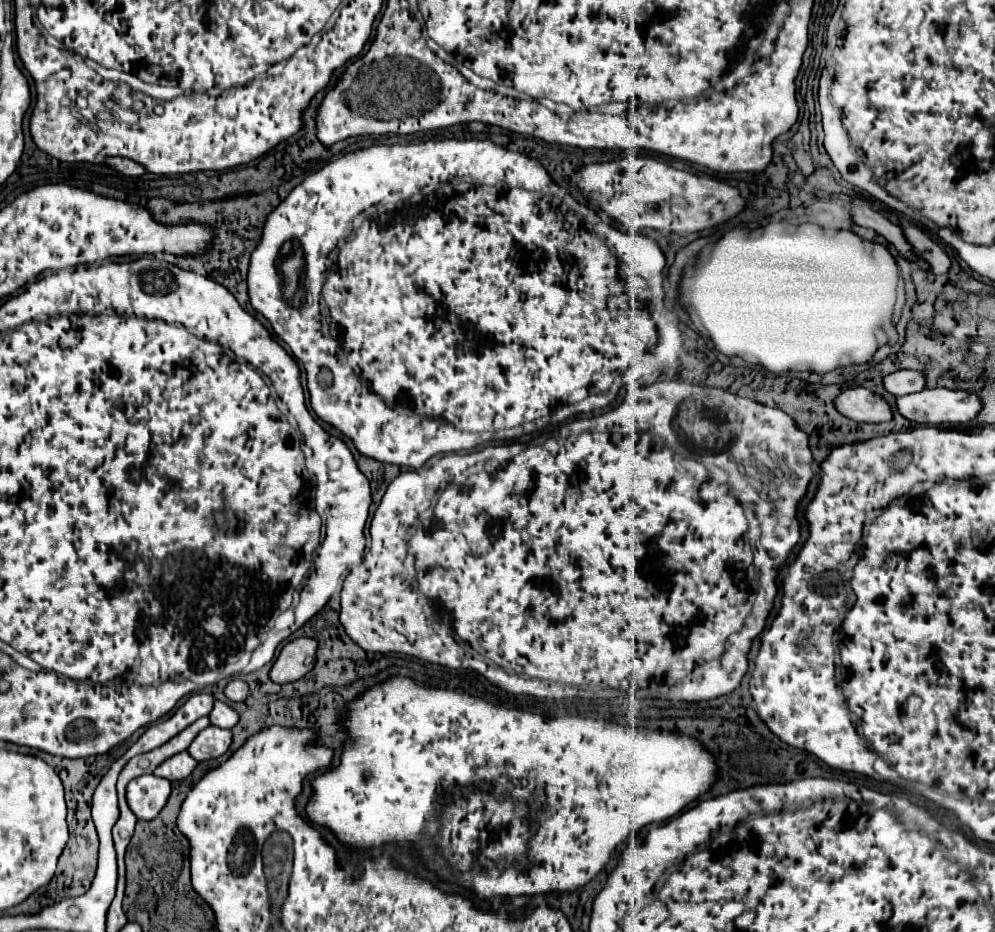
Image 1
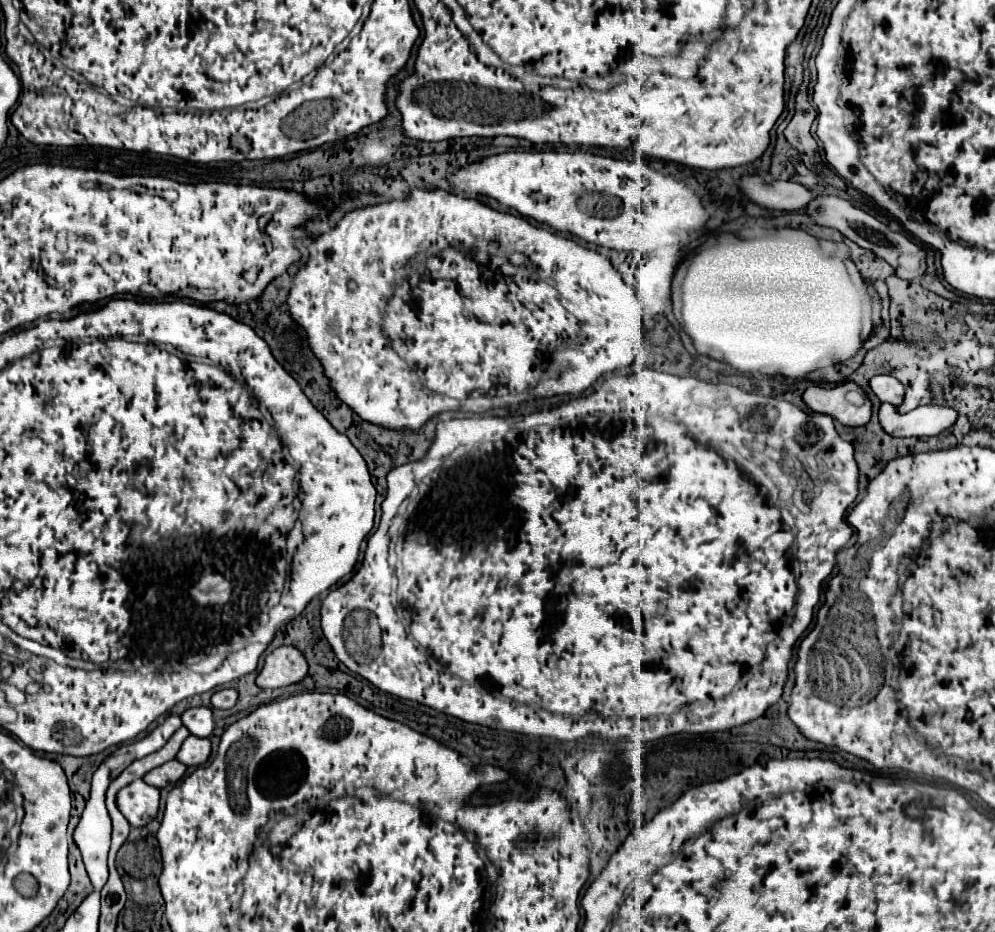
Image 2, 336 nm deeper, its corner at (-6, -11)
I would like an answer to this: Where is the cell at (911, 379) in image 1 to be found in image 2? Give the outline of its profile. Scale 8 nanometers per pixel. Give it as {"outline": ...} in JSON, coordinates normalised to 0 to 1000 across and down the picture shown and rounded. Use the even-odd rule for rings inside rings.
{"outline":[[[878,403],[874,408],[876,421],[884,427],[884,431],[892,431],[896,436],[905,436],[909,427],[909,414],[898,403]]]}

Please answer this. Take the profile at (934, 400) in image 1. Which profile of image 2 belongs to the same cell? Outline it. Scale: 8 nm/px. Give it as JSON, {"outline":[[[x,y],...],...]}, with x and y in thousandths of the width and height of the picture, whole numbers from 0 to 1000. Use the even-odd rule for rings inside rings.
{"outline":[[[886,433],[882,448],[894,468],[941,468],[959,457],[963,442],[953,436],[931,433],[913,444],[905,444],[896,433]]]}

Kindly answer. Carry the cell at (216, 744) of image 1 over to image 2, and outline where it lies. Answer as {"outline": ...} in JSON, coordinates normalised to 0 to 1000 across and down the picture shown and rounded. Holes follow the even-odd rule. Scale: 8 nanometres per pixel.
{"outline":[[[189,790],[187,796],[181,803],[181,809],[177,815],[181,815],[187,822],[201,822],[207,820],[213,809],[213,798],[209,792],[199,792],[199,790]]]}

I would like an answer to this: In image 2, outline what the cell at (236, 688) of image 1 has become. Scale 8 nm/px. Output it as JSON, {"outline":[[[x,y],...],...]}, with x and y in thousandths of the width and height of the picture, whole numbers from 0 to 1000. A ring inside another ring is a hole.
{"outline":[[[235,738],[219,740],[219,742],[213,747],[213,758],[215,758],[215,760],[221,760],[221,762],[235,760],[237,753],[239,753],[239,742],[237,742]]]}

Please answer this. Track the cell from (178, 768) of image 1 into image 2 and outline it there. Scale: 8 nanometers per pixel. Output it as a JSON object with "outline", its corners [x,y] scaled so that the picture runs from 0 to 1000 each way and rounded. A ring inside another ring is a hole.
{"outline":[[[171,815],[163,822],[159,822],[157,826],[149,828],[145,833],[145,839],[151,841],[151,843],[157,843],[157,845],[167,845],[171,841],[177,841],[179,837],[183,837],[187,830],[187,822],[179,815]]]}

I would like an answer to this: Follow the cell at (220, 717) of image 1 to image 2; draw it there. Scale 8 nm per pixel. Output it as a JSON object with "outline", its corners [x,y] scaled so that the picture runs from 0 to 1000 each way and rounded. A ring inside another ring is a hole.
{"outline":[[[205,758],[203,760],[189,760],[183,766],[183,775],[195,790],[201,790],[201,792],[211,792],[215,785],[213,762],[205,760]]]}

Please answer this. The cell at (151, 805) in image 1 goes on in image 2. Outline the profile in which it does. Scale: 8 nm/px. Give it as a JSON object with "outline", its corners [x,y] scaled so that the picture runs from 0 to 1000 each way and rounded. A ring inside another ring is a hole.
{"outline":[[[135,837],[119,850],[117,863],[131,886],[147,886],[159,873],[161,848],[149,843],[145,837]]]}

